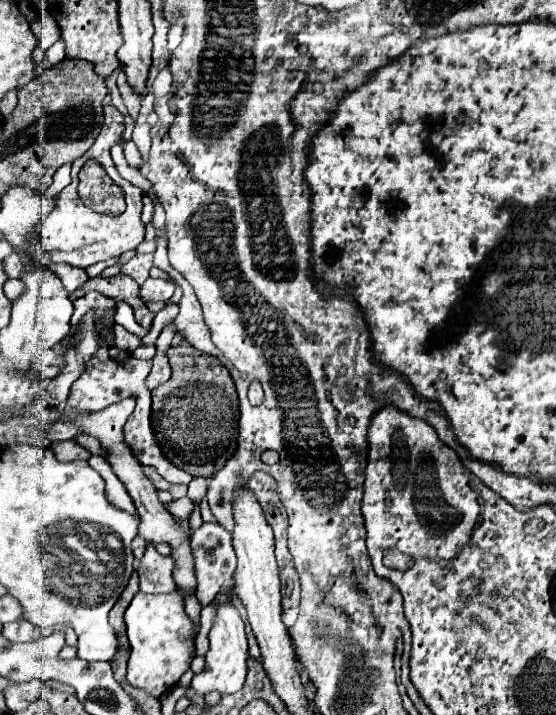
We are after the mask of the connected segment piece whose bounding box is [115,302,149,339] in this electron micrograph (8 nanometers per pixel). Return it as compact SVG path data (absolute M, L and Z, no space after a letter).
M125 302L117 303L115 323L122 325L130 331L130 333L138 335L140 339L146 336L149 332L148 329L143 328L136 322L133 309Z

